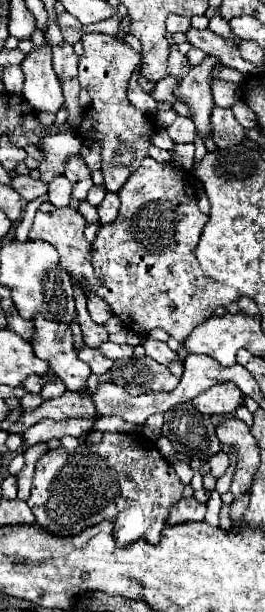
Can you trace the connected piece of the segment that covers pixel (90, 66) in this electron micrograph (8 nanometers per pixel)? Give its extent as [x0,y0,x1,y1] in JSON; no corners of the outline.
[78,33,156,193]

